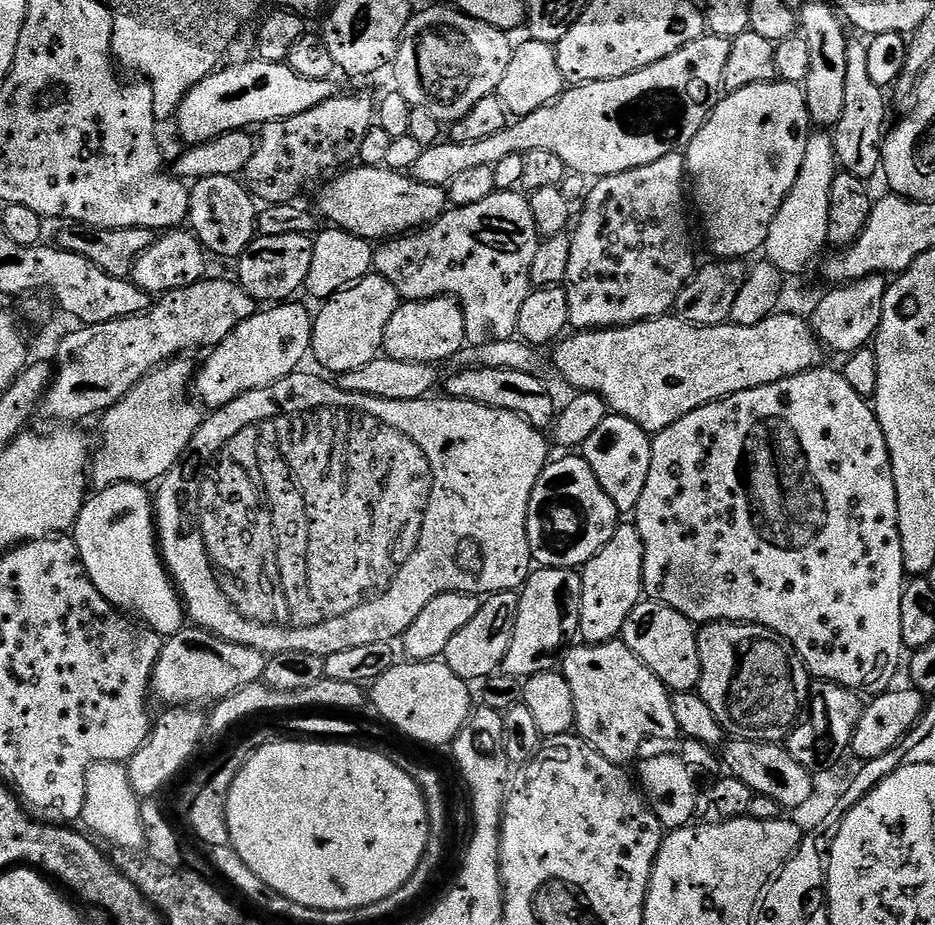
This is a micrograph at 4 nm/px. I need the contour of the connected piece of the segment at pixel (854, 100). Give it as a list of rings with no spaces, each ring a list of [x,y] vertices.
[[[849,43],[846,58],[846,106],[842,106],[842,118],[834,129],[837,165],[865,182],[871,181],[871,176],[881,171],[882,149],[886,125],[889,123],[888,108],[884,105],[885,93],[874,82],[870,82],[870,70],[866,70],[867,53],[867,43]]]

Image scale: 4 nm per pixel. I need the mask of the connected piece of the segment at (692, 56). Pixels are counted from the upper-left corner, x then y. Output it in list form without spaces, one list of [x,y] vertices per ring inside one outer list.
[[[705,34],[682,46],[682,50],[674,50],[674,54],[642,70],[634,70],[634,74],[626,74],[626,78],[599,80],[569,87],[553,104],[542,106],[542,110],[534,110],[534,114],[513,119],[505,128],[498,130],[498,134],[490,134],[490,138],[457,144],[437,142],[429,148],[417,151],[410,175],[420,184],[444,188],[451,185],[458,174],[474,166],[494,166],[502,162],[502,158],[510,158],[510,154],[523,156],[525,152],[534,150],[550,150],[550,154],[562,158],[569,173],[577,172],[580,176],[592,176],[591,178],[613,176],[626,170],[634,170],[638,166],[650,166],[650,162],[666,158],[666,154],[687,149],[694,134],[698,134],[700,127],[707,122],[713,105],[722,96],[722,70],[726,70],[731,45],[732,41],[726,38]]]

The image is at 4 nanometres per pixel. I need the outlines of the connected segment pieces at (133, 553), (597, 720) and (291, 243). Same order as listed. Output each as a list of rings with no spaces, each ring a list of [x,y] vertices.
[[[112,484],[109,488],[99,489],[95,493],[97,496],[89,495],[76,519],[74,539],[84,574],[94,582],[98,594],[102,594],[113,608],[135,618],[160,637],[171,638],[185,627],[186,613],[180,593],[160,556],[154,500],[148,491],[142,484]]]
[[[615,639],[608,644],[584,644],[579,647],[569,647],[563,653],[562,674],[570,686],[570,694],[574,694],[575,731],[587,744],[610,758],[610,762],[624,766],[627,765],[627,760],[635,758],[636,751],[648,739],[672,740],[681,735],[678,722],[674,718],[669,689],[664,687],[664,683],[624,643]]]
[[[299,232],[298,234],[278,234],[277,236],[257,235],[245,252],[238,257],[240,264],[234,273],[235,279],[241,288],[250,294],[257,302],[284,302],[297,291],[303,289],[306,274],[310,274],[310,258],[312,257],[311,235]]]

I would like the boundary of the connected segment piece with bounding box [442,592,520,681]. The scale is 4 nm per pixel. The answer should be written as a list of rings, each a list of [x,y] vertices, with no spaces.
[[[493,592],[481,603],[478,614],[450,638],[450,646],[446,646],[442,660],[458,674],[458,678],[470,681],[482,678],[497,671],[503,665],[504,655],[510,646],[510,638],[514,634],[514,622],[518,614],[519,595],[516,592]]]

